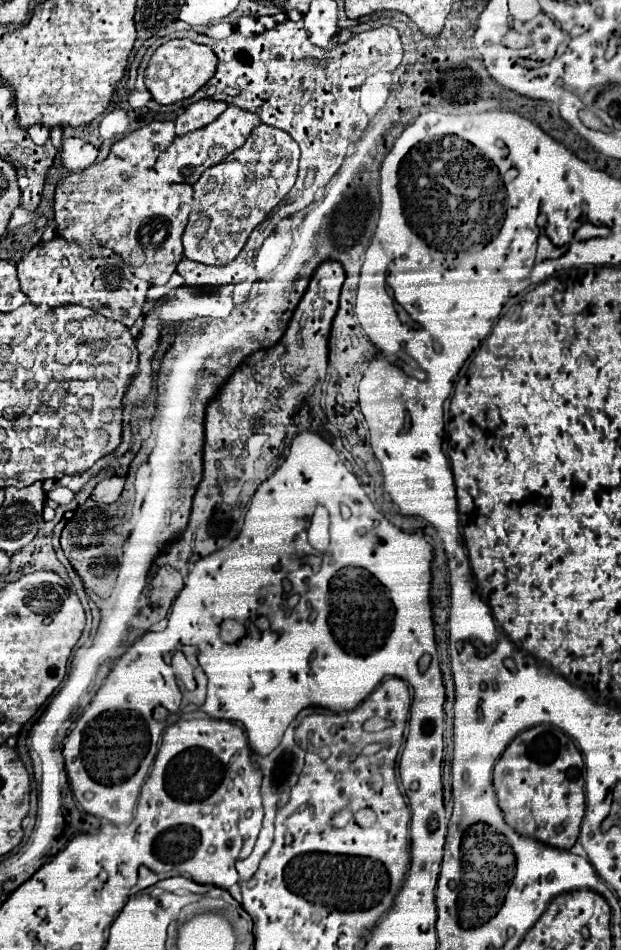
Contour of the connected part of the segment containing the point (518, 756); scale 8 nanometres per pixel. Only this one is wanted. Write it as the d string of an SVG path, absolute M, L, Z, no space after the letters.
M536 725L516 735L494 767L494 789L506 823L524 837L556 849L572 849L584 817L582 771L584 761L578 747L560 729Z

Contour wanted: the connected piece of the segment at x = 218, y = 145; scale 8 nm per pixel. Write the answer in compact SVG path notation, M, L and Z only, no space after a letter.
M230 105L216 121L212 121L210 125L188 133L184 137L176 137L172 141L172 145L160 153L154 169L170 183L196 183L200 179L200 175L212 167L218 165L220 161L226 159L226 155L230 155L232 151L236 151L238 147L244 145L244 141L248 139L248 135L252 133L254 127L258 127L262 121L260 117L256 117L250 111L244 111L236 105Z

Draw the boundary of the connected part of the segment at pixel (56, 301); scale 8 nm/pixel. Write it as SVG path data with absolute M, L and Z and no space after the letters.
M60 235L38 243L20 259L18 279L20 289L34 305L58 307L64 303L78 303L108 319L120 321L126 327L132 327L134 321L142 315L150 287L148 281L138 279L124 263L124 259L106 245L98 243L92 247L80 247Z

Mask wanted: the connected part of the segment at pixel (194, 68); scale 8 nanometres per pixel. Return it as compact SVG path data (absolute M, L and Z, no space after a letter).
M170 39L154 51L146 67L144 81L154 101L162 105L170 105L170 103L192 97L202 85L206 85L206 81L214 75L216 65L218 65L218 59L214 51L210 51L210 47L198 45L188 39Z

